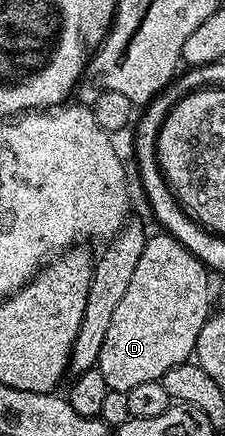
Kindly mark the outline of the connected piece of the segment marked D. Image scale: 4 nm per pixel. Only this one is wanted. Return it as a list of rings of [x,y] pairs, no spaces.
[[[161,231],[158,237],[150,236],[143,247],[143,255],[127,292],[119,299],[119,307],[115,307],[115,316],[111,319],[111,327],[107,330],[107,339],[103,339],[103,351],[99,351],[99,359],[95,368],[107,379],[107,387],[115,391],[128,393],[131,387],[139,387],[139,383],[160,381],[161,376],[171,367],[179,367],[193,357],[195,339],[199,339],[199,327],[209,318],[209,273],[204,261],[201,261],[191,250],[176,237]]]

